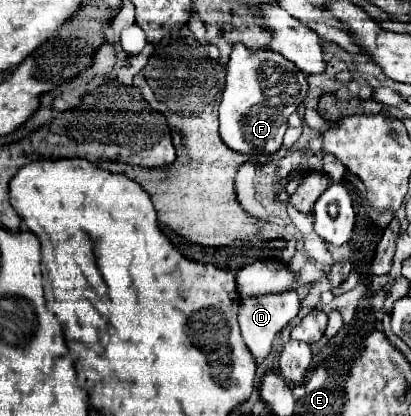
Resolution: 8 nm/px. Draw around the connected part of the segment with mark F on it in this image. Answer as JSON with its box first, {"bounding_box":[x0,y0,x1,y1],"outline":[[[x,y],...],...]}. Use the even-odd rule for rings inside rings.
{"bounding_box":[220,43,308,153],"outline":[[[236,43],[226,65],[226,87],[220,103],[220,137],[240,153],[274,153],[282,145],[282,135],[288,129],[288,115],[296,111],[308,93],[308,81],[292,61],[270,49],[248,49]],[[286,75],[286,103],[270,103],[268,89],[282,85]]]}

